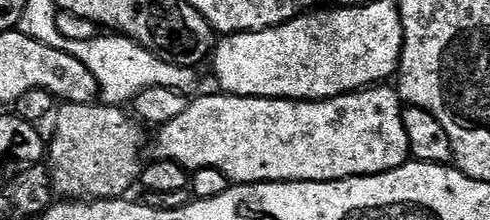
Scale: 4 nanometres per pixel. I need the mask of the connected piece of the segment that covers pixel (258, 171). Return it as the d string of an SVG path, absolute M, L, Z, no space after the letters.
M375 85L372 87L364 87L361 91L349 91L347 95L338 95L334 99L315 99L313 101L299 101L296 99L253 99L252 97L240 97L239 95L227 95L225 93L218 93L214 95L202 95L199 99L196 97L190 99L188 109L184 109L184 113L180 113L180 117L176 117L176 121L168 121L168 125L157 128L156 135L158 135L158 152L157 158L167 159L168 161L176 161L181 167L185 167L187 172L193 173L200 169L220 169L220 173L224 173L230 178L231 184L237 185L239 183L289 183L291 181L296 183L333 183L335 181L352 181L357 175L379 175L385 171L391 171L397 167L402 166L411 158L410 146L408 145L408 133L404 133L404 121L402 120L403 100L398 98L398 92L390 85Z

